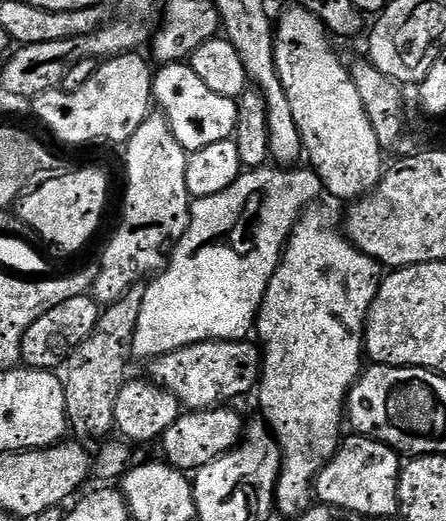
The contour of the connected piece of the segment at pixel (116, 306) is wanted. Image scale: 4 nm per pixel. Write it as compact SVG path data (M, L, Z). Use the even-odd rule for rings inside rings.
M146 281L135 283L118 299L115 303L108 305L101 313L99 322L96 323L95 330L91 337L87 338L79 346L78 350L72 352L65 366L65 412L68 414L70 429L78 441L104 439L105 435L114 431L113 423L109 417L114 417L116 399L119 392L127 383L129 374L127 366L132 359L134 330L137 325L139 312L143 306L143 299L148 288Z

